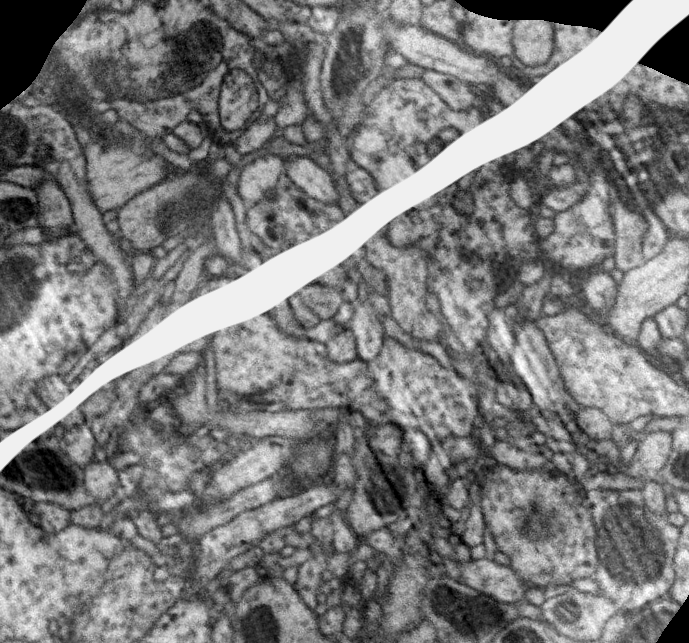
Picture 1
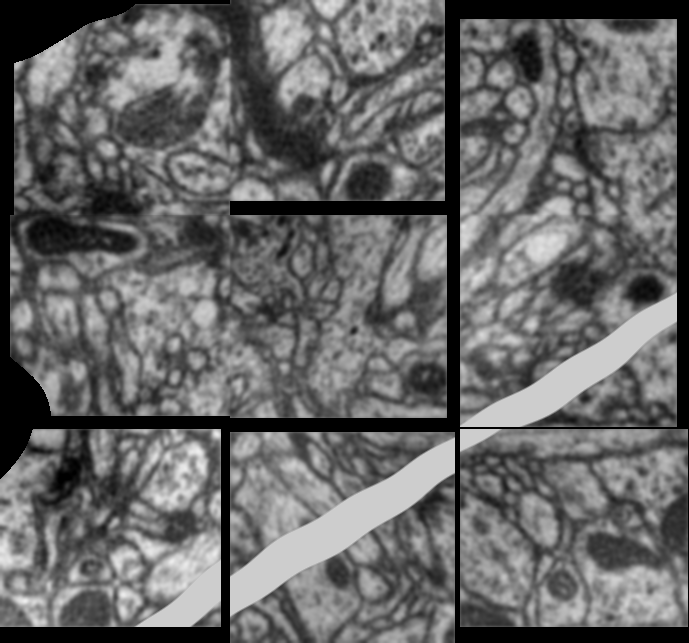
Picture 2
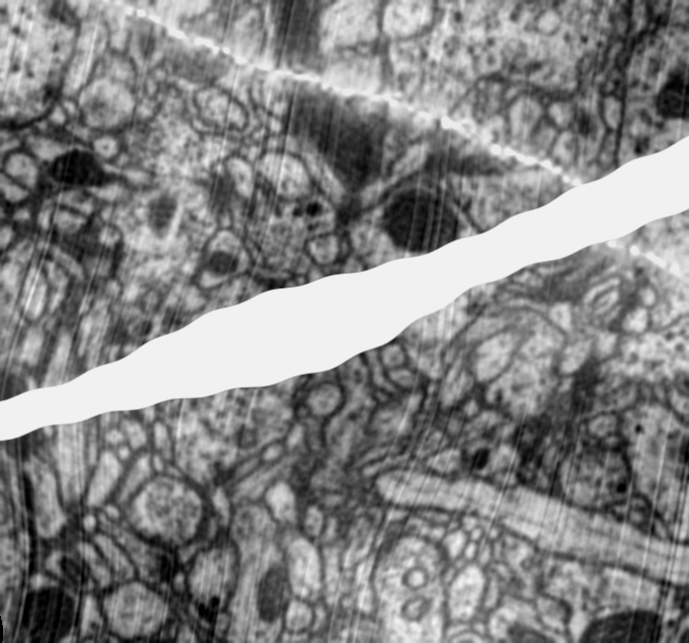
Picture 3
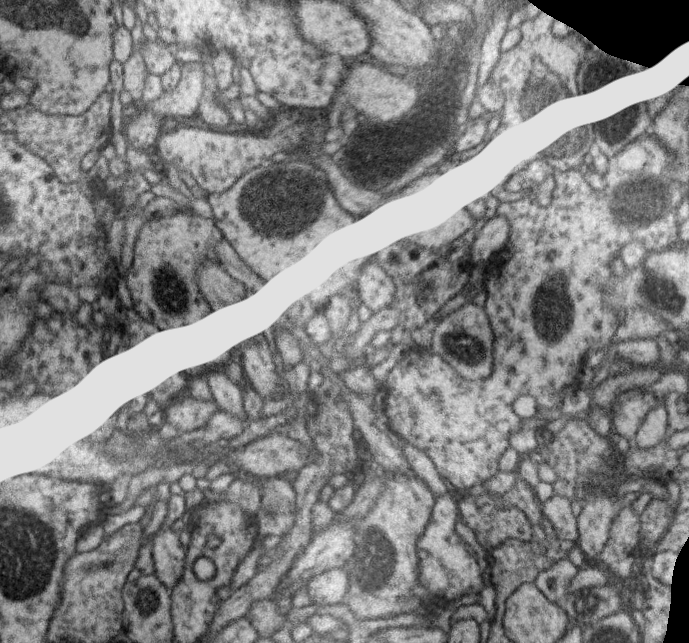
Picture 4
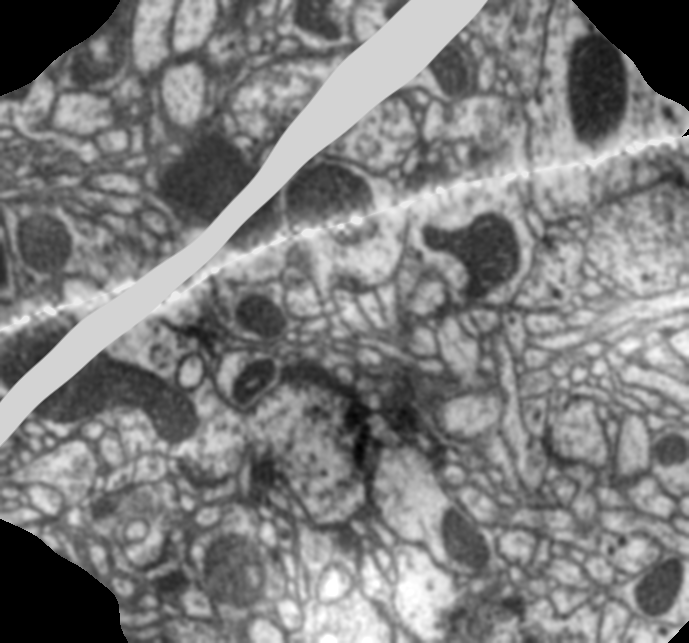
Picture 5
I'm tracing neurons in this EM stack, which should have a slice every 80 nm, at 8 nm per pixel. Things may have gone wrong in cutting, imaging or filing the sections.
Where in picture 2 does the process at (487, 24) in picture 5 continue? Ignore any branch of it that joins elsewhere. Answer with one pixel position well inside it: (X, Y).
(643, 166)

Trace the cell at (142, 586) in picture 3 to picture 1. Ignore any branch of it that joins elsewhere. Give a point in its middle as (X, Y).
(661, 282)

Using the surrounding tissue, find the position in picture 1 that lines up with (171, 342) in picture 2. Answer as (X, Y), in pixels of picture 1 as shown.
(432, 146)

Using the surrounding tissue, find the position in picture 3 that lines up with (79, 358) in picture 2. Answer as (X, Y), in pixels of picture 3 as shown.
(58, 267)

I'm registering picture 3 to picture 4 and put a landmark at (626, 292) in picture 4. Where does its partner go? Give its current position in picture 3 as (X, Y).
(99, 177)

